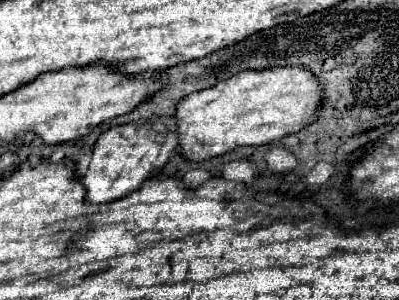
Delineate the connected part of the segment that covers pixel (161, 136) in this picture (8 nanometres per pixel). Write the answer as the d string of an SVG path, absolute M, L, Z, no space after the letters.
M169 115L155 119L155 123L129 123L111 127L97 139L91 155L91 165L81 179L85 187L85 201L91 205L103 205L113 203L119 197L127 197L167 163L175 147L177 137L173 131L173 117Z

